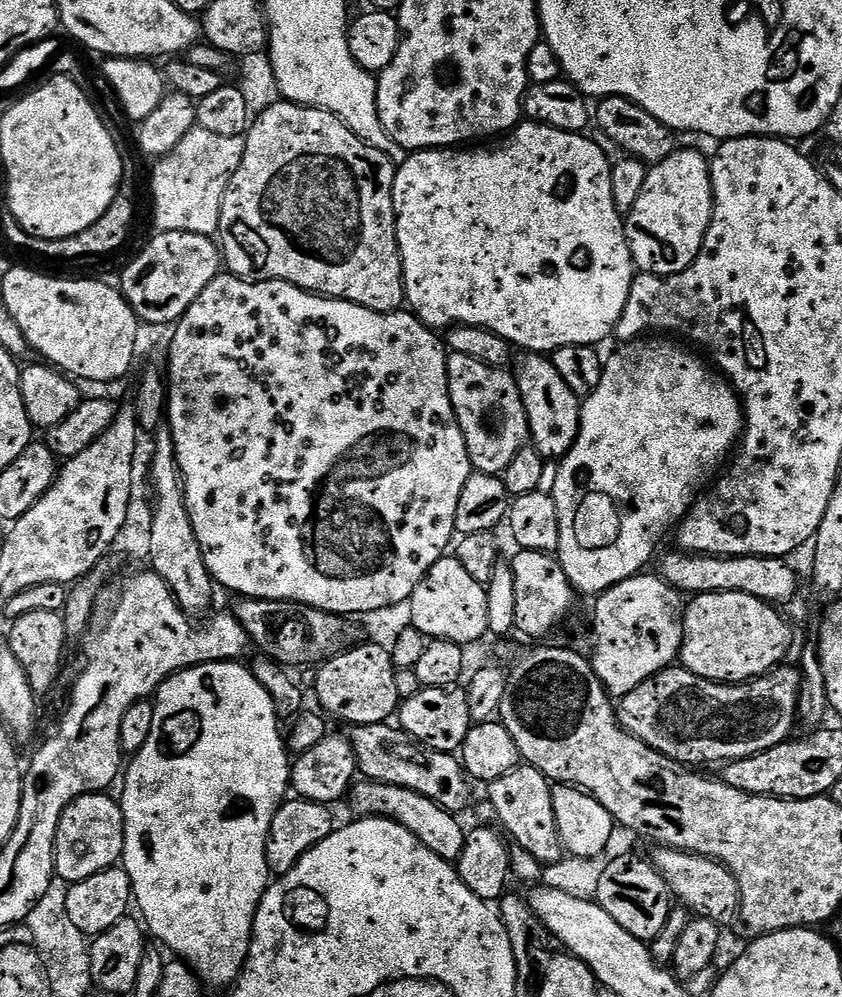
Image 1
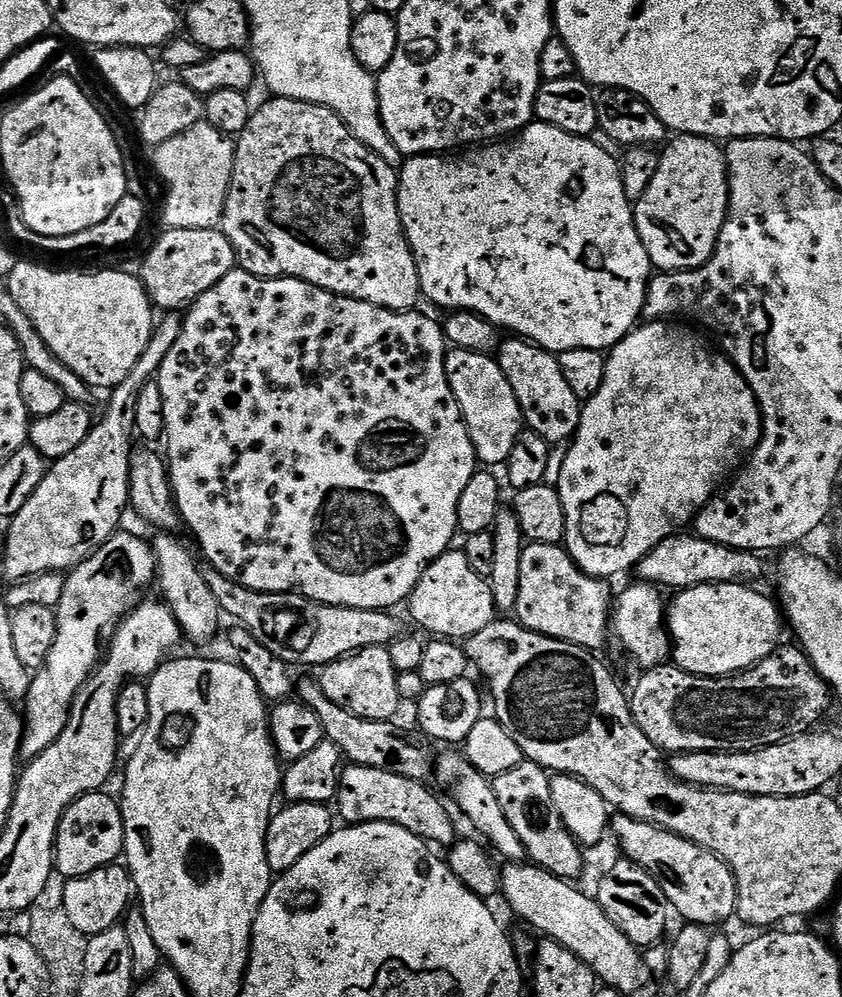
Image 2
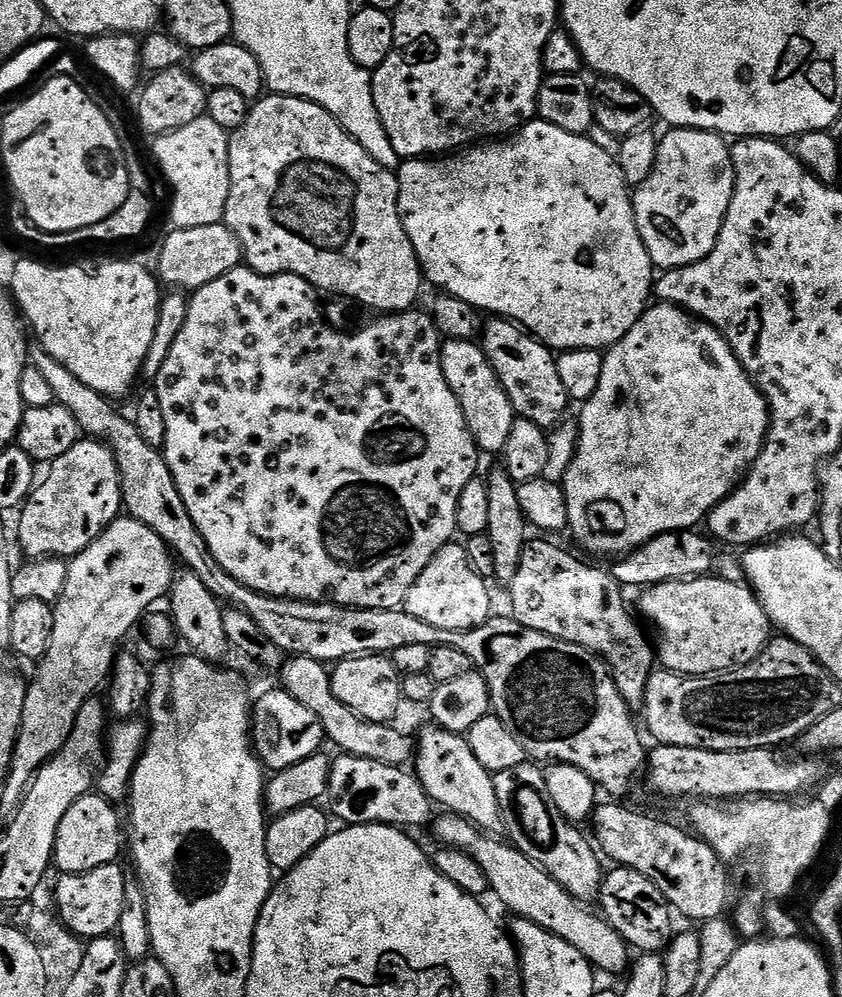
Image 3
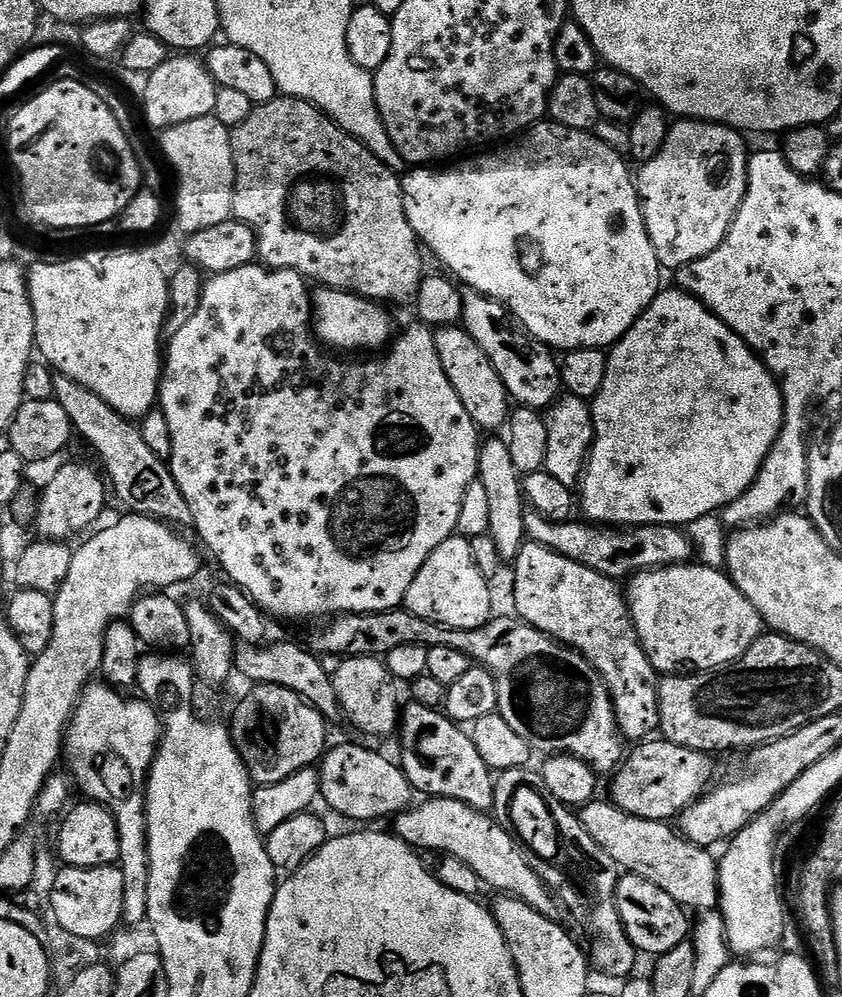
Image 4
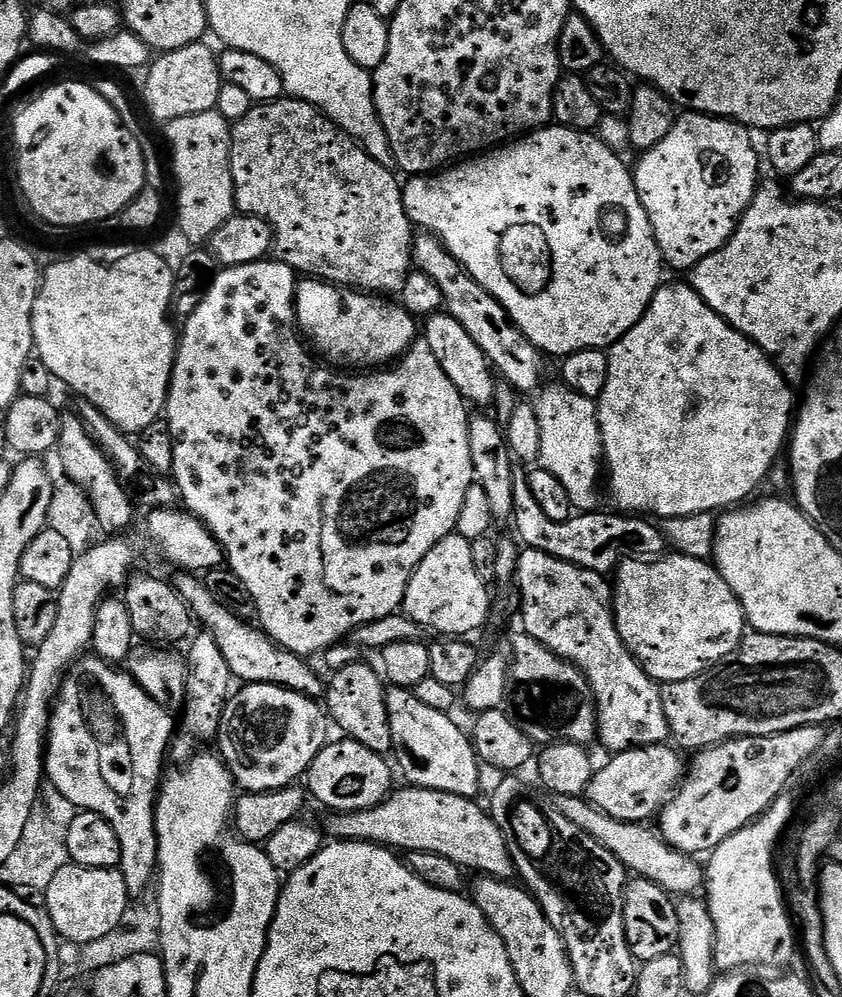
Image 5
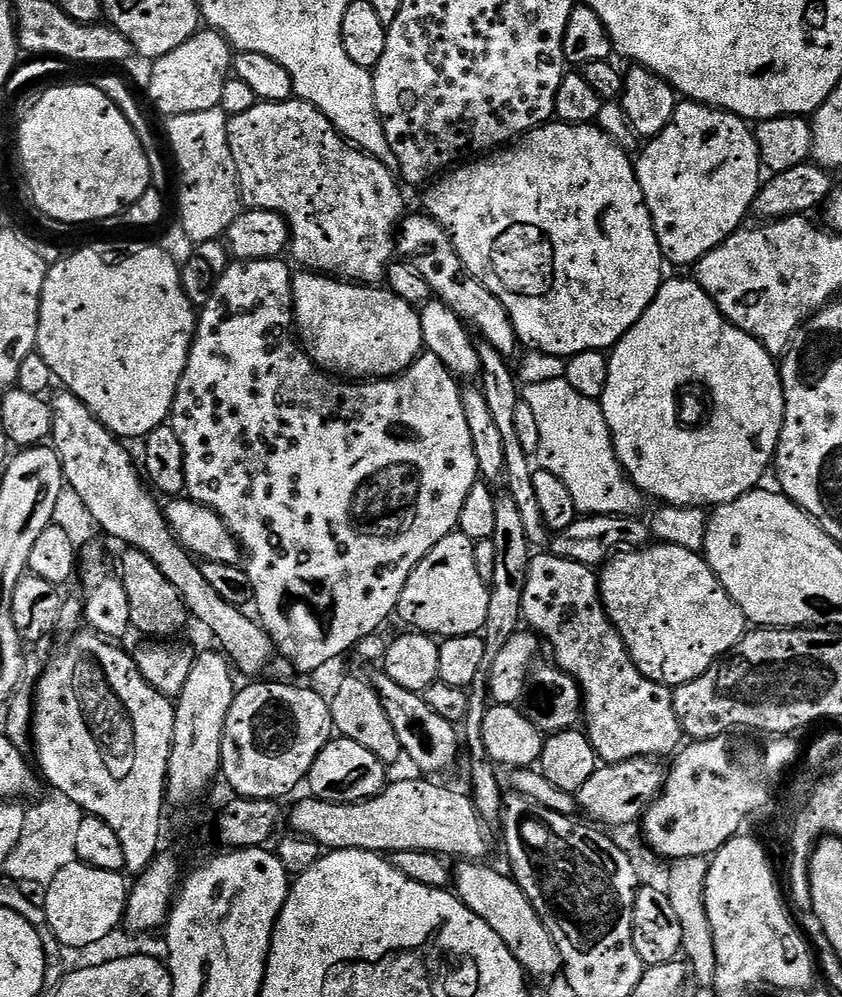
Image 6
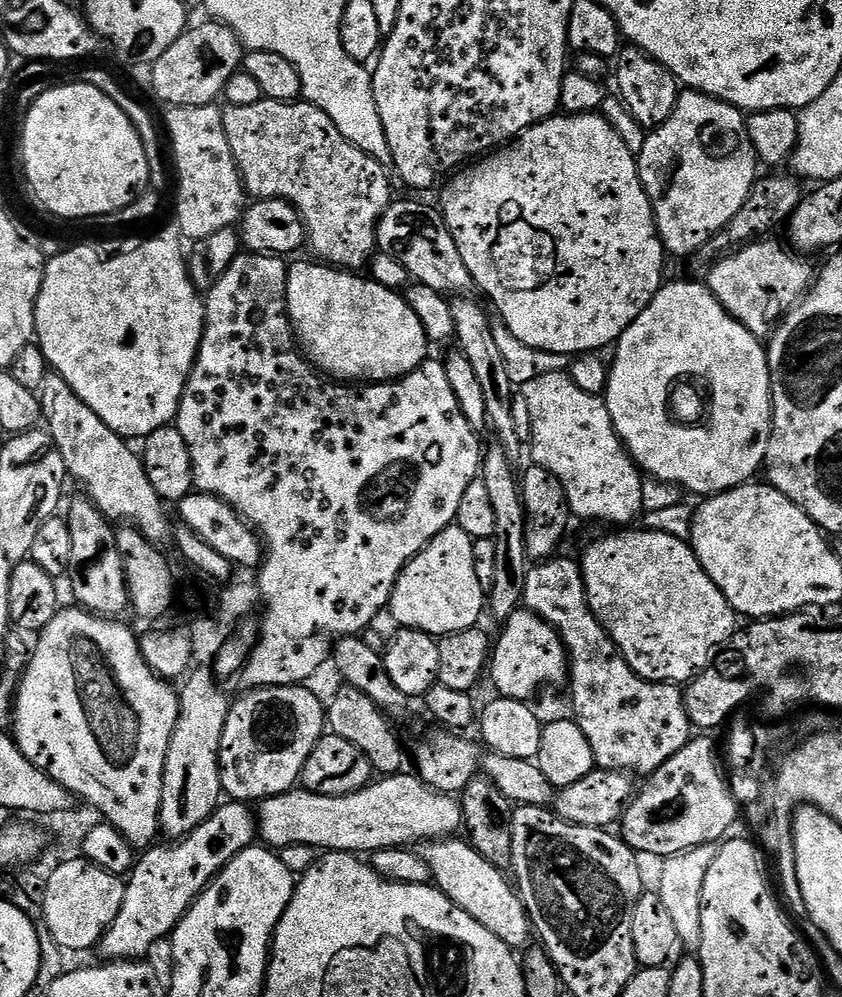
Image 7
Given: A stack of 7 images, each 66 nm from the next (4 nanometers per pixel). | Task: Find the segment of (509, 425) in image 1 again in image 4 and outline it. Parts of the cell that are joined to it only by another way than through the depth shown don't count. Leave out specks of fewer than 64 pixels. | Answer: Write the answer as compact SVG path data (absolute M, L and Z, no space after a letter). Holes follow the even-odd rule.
M462 326L437 328L435 334L442 370L446 370L450 386L454 386L458 398L462 398L466 414L470 414L477 429L485 433L495 433L492 432L495 428L503 429L508 423L510 397L506 386L502 386L502 378L498 378L498 370L494 370L494 366L490 366L490 358L482 354L482 346L478 346L478 342L474 342L474 338L470 338L470 334Z

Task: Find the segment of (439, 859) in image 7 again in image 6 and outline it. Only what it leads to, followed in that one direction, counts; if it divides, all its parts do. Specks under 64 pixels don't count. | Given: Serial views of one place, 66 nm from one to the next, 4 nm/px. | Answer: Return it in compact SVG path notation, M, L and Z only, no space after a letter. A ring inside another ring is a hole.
M460 862L457 865L454 868L455 895L459 896L467 908L474 910L474 914L478 914L478 918L482 918L482 922L486 922L486 926L490 926L490 930L502 938L502 942L506 942L510 954L514 954L525 973L533 981L559 977L562 972L560 955L546 926L542 926L530 898L526 898L511 875L504 873L503 876L498 869L487 868L487 863L484 862Z

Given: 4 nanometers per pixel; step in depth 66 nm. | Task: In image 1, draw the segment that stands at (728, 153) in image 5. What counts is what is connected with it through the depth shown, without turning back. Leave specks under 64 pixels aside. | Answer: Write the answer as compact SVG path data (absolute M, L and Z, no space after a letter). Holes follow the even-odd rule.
M681 147L660 164L649 167L642 194L626 214L633 265L641 273L673 276L692 266L712 221L712 170L709 157Z

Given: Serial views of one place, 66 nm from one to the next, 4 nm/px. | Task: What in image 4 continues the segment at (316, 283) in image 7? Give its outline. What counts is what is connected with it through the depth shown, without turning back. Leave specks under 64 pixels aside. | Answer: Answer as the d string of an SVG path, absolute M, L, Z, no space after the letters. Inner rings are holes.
M323 286L317 287L311 297L312 326L321 345L329 349L341 348L342 351L348 352L344 354L364 354L367 348L383 349L393 339L392 320L387 312L389 309L377 301Z

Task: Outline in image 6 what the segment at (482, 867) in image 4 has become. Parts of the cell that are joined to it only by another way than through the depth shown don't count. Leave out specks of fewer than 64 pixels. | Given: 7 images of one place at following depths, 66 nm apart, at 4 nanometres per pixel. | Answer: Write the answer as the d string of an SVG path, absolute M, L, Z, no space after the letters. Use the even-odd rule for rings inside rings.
M416 778L420 780L396 780L389 783L377 796L371 796L369 800L359 800L353 804L335 804L334 802L326 802L325 800L317 800L315 798L307 798L308 800L300 800L292 808L292 813L287 813L286 820L292 823L291 831L298 836L305 836L320 845L324 850L335 850L338 848L357 848L358 850L366 850L367 852L378 852L381 854L391 854L394 852L401 852L402 850L422 850L423 852L434 852L438 856L451 858L451 856L460 856L461 861L464 862L480 862L485 859L484 855L488 852L488 838L484 834L486 832L486 825L480 820L479 815L472 803L471 795L460 792L455 792L452 788L443 788L440 784L431 784L431 779Z

